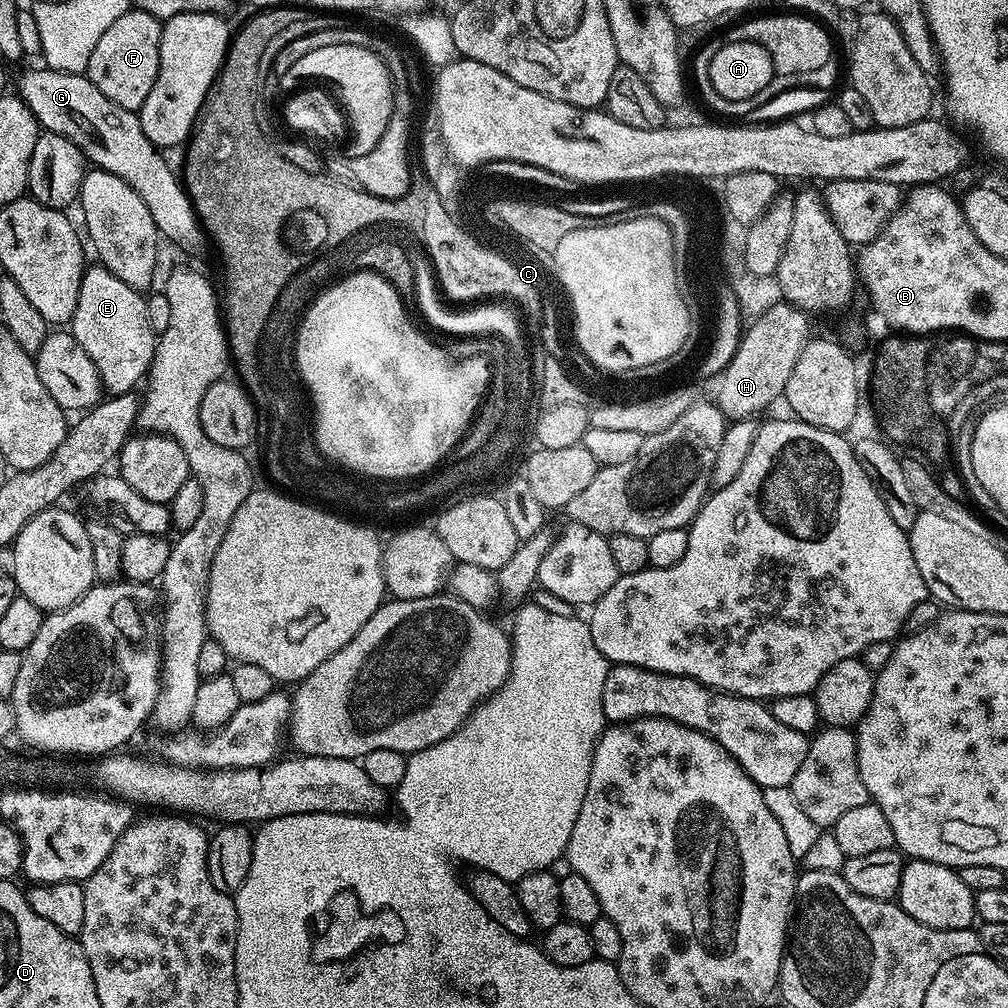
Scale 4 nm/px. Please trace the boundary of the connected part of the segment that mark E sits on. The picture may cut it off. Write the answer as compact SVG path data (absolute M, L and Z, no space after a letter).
M103 266L89 267L84 273L80 298L70 321L70 331L78 346L94 364L105 393L123 396L145 379L152 356L156 353L157 337L148 329L141 293L132 289Z

